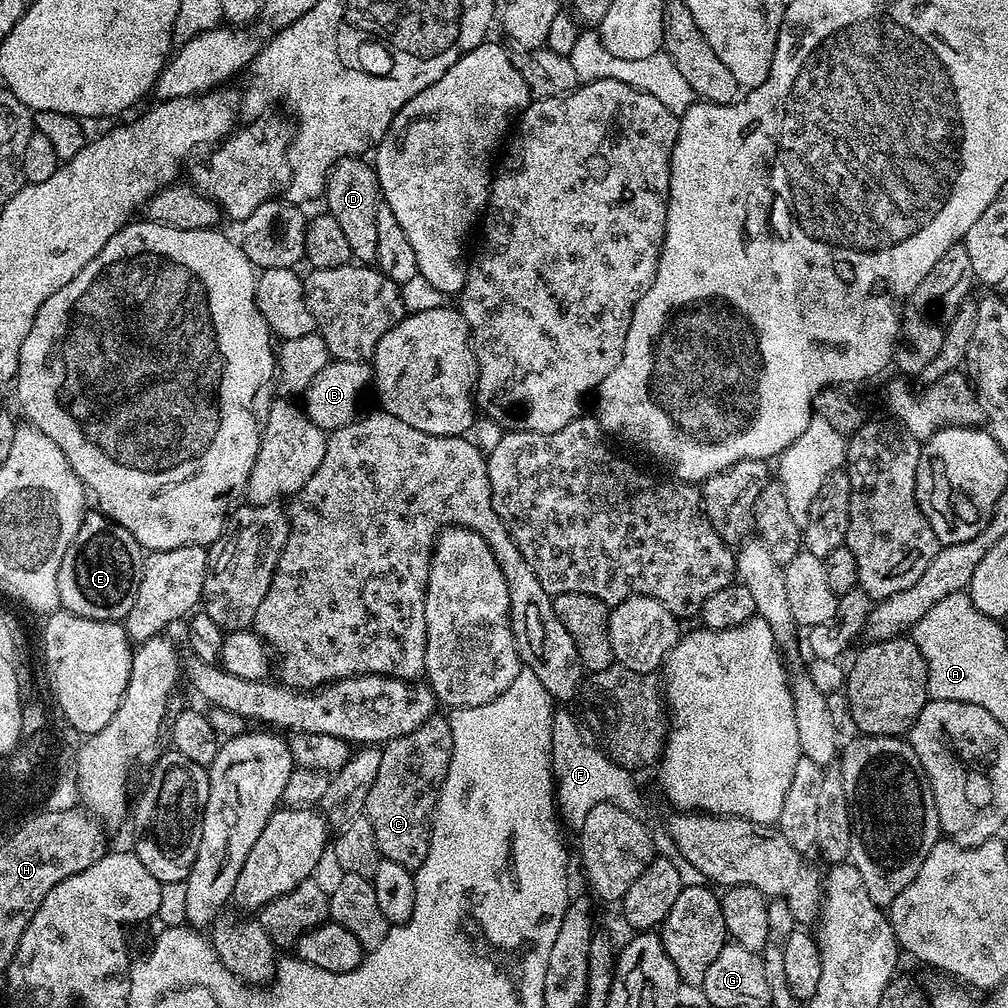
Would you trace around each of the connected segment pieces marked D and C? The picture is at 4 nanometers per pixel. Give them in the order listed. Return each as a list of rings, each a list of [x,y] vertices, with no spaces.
[[[347,156],[332,167],[328,185],[324,187],[323,203],[328,203],[327,215],[338,222],[338,227],[350,245],[355,263],[371,265],[378,254],[378,202],[382,199],[375,167],[367,159]]]
[[[440,714],[422,722],[418,730],[402,734],[383,745],[377,777],[370,786],[362,811],[370,826],[374,826],[374,838],[378,838],[378,850],[383,859],[398,862],[409,870],[422,866],[428,853],[434,794],[444,785],[451,757],[450,726]]]

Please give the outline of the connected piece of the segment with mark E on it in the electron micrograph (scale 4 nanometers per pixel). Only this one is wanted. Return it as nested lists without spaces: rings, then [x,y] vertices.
[[[99,510],[89,511],[85,515],[84,521],[78,526],[78,534],[74,534],[74,542],[70,542],[70,550],[66,550],[66,555],[62,557],[62,566],[58,566],[58,598],[60,599],[60,608],[65,612],[72,612],[82,618],[91,620],[110,620],[113,622],[123,621],[124,617],[130,614],[130,606],[134,606],[134,594],[138,594],[138,582],[140,581],[140,565],[142,563],[142,549],[134,534],[118,524],[116,519],[111,516],[105,516]]]

